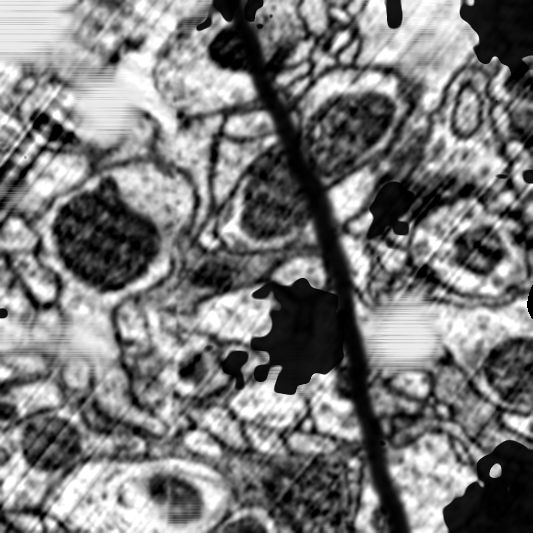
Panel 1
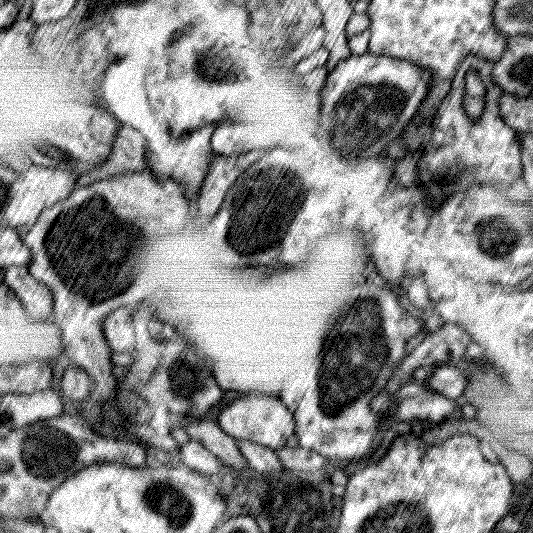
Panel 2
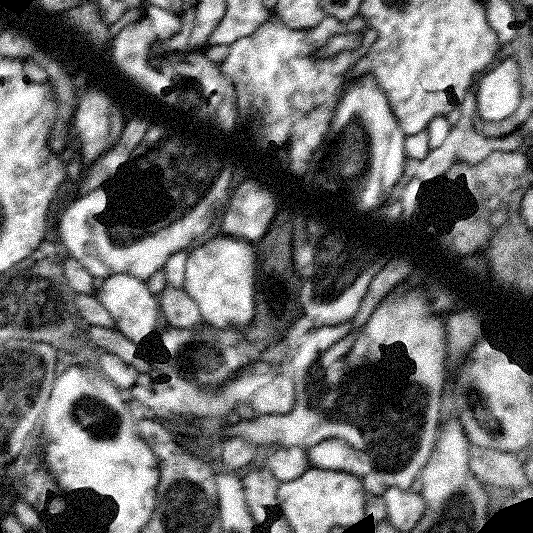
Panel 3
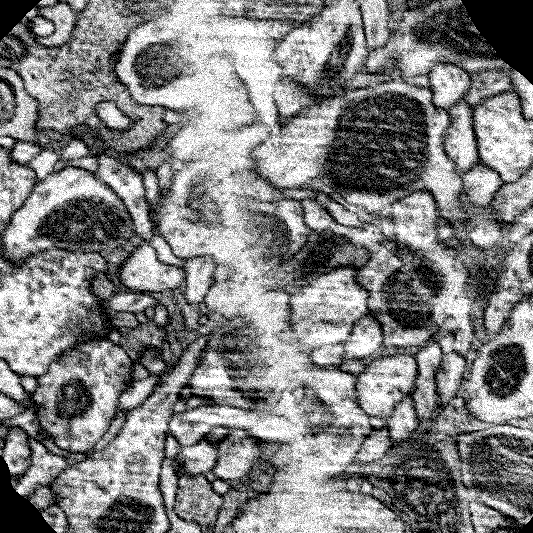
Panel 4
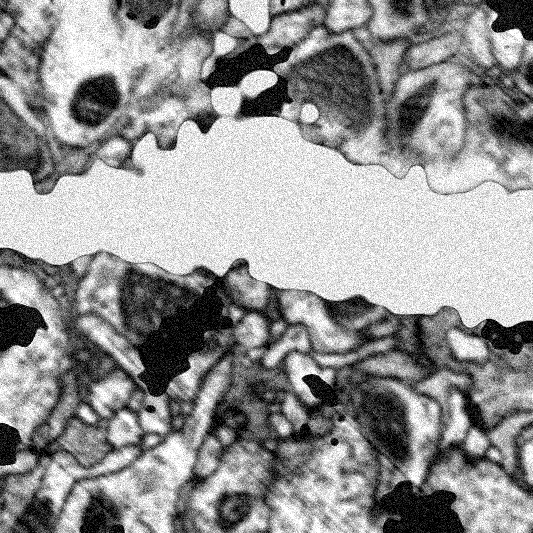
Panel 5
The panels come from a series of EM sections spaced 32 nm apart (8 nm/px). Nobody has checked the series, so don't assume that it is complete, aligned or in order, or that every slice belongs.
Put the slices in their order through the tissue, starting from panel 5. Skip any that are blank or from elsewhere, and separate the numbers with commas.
5, 4, 3, 2, 1

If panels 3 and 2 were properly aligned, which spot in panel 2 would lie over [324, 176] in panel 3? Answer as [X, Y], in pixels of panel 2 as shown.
[373, 131]

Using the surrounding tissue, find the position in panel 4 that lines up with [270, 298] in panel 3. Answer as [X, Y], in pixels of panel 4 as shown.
[326, 254]

